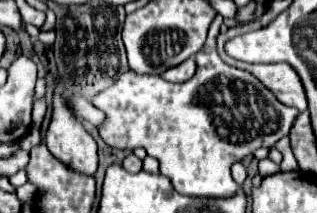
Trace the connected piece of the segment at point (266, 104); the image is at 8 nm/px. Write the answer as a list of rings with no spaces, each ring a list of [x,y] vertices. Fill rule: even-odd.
[[[222,16],[212,22],[204,48],[196,54],[198,72],[188,82],[172,84],[160,76],[126,72],[92,100],[106,112],[106,122],[100,126],[102,140],[120,150],[142,146],[160,162],[160,174],[168,176],[174,190],[184,196],[234,196],[238,184],[230,178],[230,166],[254,154],[256,148],[270,148],[288,136],[298,116],[296,108],[282,106],[256,76],[228,66],[218,56],[216,36],[222,23]],[[236,80],[240,88],[236,88]]]

